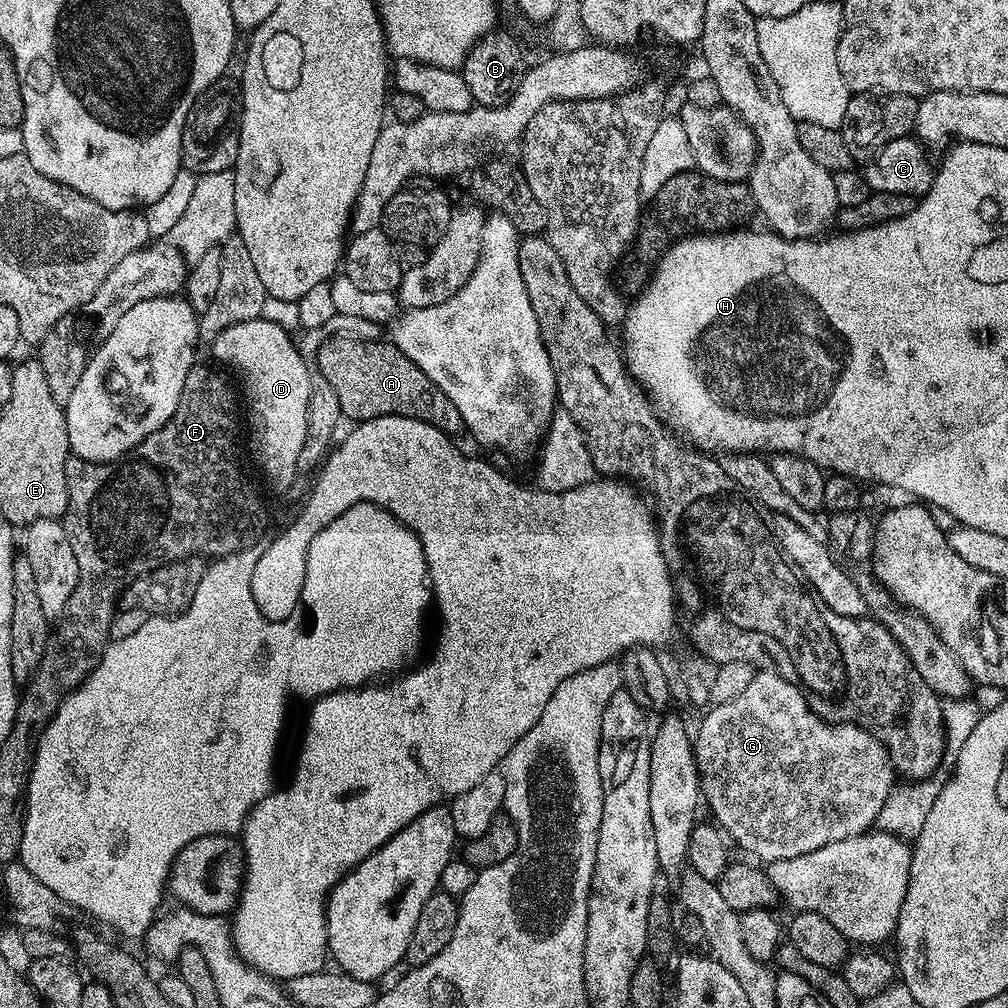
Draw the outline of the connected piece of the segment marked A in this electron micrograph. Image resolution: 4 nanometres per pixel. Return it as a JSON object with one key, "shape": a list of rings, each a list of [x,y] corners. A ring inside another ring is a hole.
{"shape":[[[328,334],[320,341],[316,354],[318,370],[334,388],[342,417],[350,418],[352,422],[363,422],[383,416],[401,416],[426,422],[449,438],[456,438],[459,432],[463,433],[464,419],[462,414],[458,414],[454,402],[450,402],[450,398],[446,398],[446,394],[442,394],[442,390],[438,390],[438,386],[430,382],[430,378],[426,378],[426,374],[422,374],[422,370],[418,370],[418,366],[414,366],[414,362],[410,362],[410,358],[406,358],[406,354],[398,350],[395,344],[383,342],[384,340],[380,338],[359,340],[351,334]]]}

